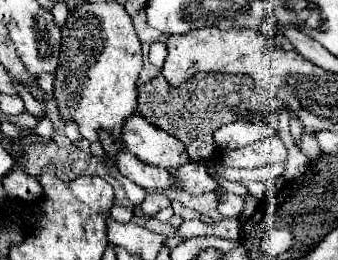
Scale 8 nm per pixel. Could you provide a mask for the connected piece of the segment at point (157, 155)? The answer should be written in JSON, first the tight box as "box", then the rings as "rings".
{"box":[122,113,190,169],"rings":[[[140,113],[126,119],[126,125],[122,127],[122,141],[138,159],[164,169],[180,167],[190,161],[176,137],[154,127],[150,121],[142,119]]]}

